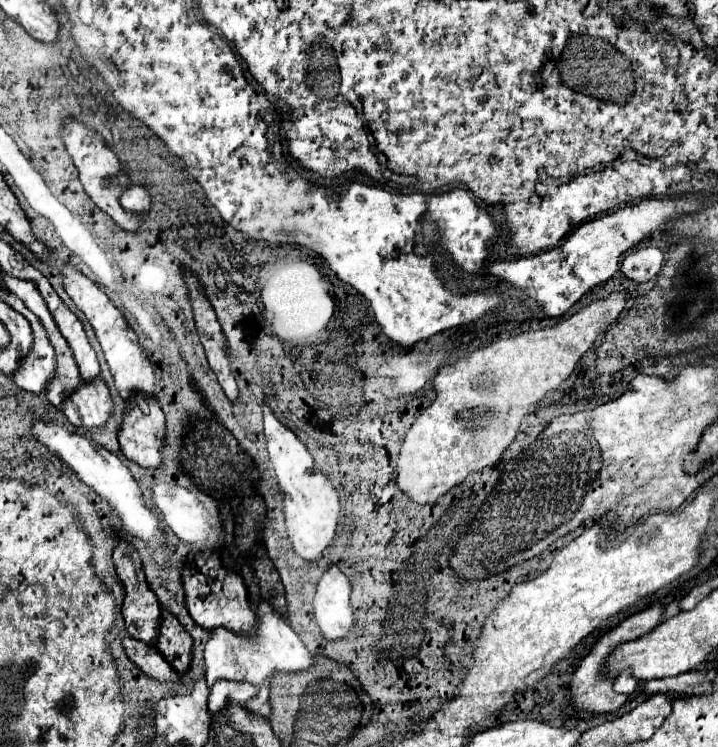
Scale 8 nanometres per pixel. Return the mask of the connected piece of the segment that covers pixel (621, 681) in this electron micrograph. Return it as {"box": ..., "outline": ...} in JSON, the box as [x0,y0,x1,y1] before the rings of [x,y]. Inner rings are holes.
{"box":[613,669,638,695],"outline":[[[627,669],[614,681],[613,689],[616,693],[630,695],[635,691],[637,684],[638,681],[631,675],[631,669]]]}

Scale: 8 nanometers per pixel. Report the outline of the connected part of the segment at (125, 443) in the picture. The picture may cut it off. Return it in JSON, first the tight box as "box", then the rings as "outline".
{"box":[119,399,165,469],"outline":[[[155,399],[149,401],[149,413],[143,413],[131,403],[127,405],[127,415],[119,433],[121,453],[143,469],[159,469],[163,465],[161,453],[165,447],[165,433],[165,415]]]}

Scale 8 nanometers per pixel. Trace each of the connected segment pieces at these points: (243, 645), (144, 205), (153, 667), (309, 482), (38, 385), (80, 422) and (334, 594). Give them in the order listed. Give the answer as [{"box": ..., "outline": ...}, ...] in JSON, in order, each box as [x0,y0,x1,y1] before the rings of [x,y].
[{"box":[205,603,313,687],"outline":[[[261,603],[257,607],[257,637],[237,637],[237,633],[229,633],[227,629],[213,631],[213,637],[205,645],[205,679],[209,687],[213,687],[213,683],[219,679],[259,685],[263,681],[271,681],[277,671],[307,671],[313,661],[313,655],[301,643],[297,633],[287,625],[287,621],[279,617],[279,613],[275,613],[267,603]]]},{"box":[121,185,151,211],"outline":[[[129,185],[129,193],[125,193],[125,197],[121,197],[121,207],[125,211],[137,211],[137,209],[149,209],[151,201],[149,201],[149,193],[143,185]]]},{"box":[123,637,179,683],"outline":[[[127,637],[123,641],[123,647],[127,651],[127,657],[141,669],[151,675],[151,679],[157,681],[173,681],[179,683],[179,673],[171,669],[171,665],[163,659],[163,655],[157,649],[149,649],[149,645],[143,645],[137,639]]]},{"box":[263,407,339,563],"outline":[[[263,407],[263,421],[265,421],[265,437],[267,437],[267,451],[273,463],[279,489],[283,493],[283,511],[285,511],[285,525],[287,535],[293,543],[297,555],[305,561],[313,563],[323,557],[323,551],[333,541],[337,523],[339,523],[339,493],[329,481],[329,477],[315,465],[307,447],[291,433],[285,425],[277,421],[271,409]]]},{"box":[5,293,57,395],"outline":[[[13,293],[9,297],[5,297],[5,303],[9,303],[15,311],[19,311],[23,317],[27,317],[27,321],[33,327],[33,337],[35,337],[33,349],[31,349],[29,357],[25,357],[25,361],[21,361],[21,369],[17,371],[17,377],[13,377],[13,381],[23,391],[43,395],[57,369],[55,351],[47,339],[47,333],[45,333],[41,321]]]},{"box":[63,379,113,427],"outline":[[[103,379],[93,381],[93,385],[83,383],[77,393],[69,395],[69,399],[63,405],[63,413],[73,427],[105,427],[109,417],[113,415],[113,399]]]},{"box":[313,565,355,641],"outline":[[[331,565],[319,585],[313,599],[315,619],[325,639],[335,641],[347,637],[355,627],[355,613],[351,607],[351,583],[337,565]]]}]

